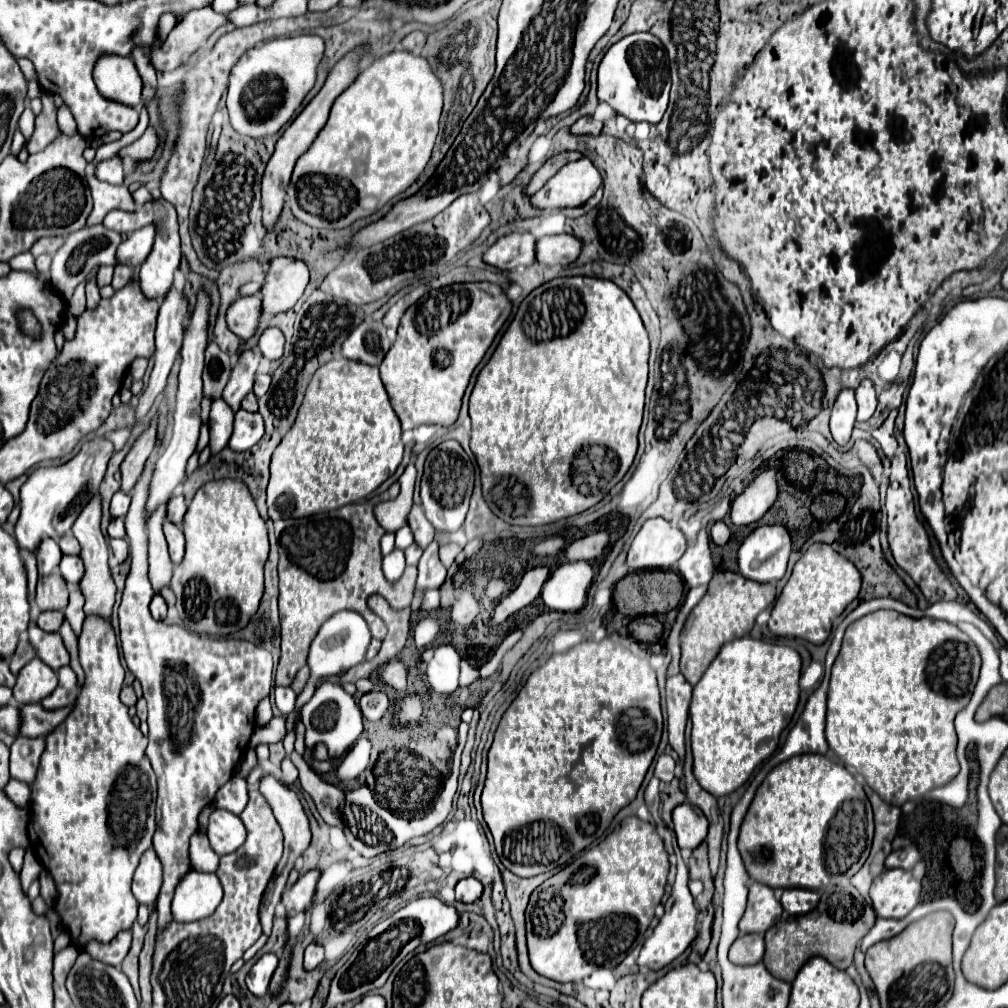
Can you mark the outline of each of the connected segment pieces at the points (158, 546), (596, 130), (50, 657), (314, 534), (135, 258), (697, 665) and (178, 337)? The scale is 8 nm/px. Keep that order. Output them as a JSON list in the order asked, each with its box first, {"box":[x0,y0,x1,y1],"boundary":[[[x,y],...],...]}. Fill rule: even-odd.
[{"box":[146,502,174,592],"boundary":[[[168,502],[160,504],[148,518],[146,528],[148,528],[148,540],[150,540],[150,582],[154,586],[154,590],[158,592],[162,586],[170,584],[172,572],[174,572],[174,564],[170,562],[168,556],[168,546],[166,546],[166,538],[162,532],[162,524],[164,524],[164,512],[166,512]]]},{"box":[570,116,602,134],"boundary":[[[582,116],[580,120],[576,120],[572,126],[570,126],[570,132],[572,134],[600,134],[602,132],[602,122],[594,120],[592,116]]]},{"box":[28,626,70,670],"boundary":[[[30,626],[28,632],[30,632],[30,644],[34,646],[38,658],[44,664],[48,664],[52,670],[58,670],[70,662],[70,656],[66,652],[64,642],[58,632],[48,634],[48,632],[40,630],[38,626]]]},{"box":[274,482,416,686],"boundary":[[[394,482],[386,492],[360,502],[348,504],[338,510],[316,514],[308,518],[288,518],[274,522],[278,536],[278,576],[280,576],[280,624],[282,624],[282,656],[276,670],[276,686],[290,686],[296,672],[308,664],[308,648],[320,630],[320,624],[340,610],[354,610],[366,622],[374,638],[386,636],[384,622],[368,608],[368,598],[380,594],[396,610],[410,606],[410,594],[416,582],[416,568],[406,568],[396,584],[388,584],[382,574],[380,538],[386,530],[376,522],[372,508],[382,500],[392,500],[400,492]]]},{"box":[116,226,154,268],"boundary":[[[146,226],[146,228],[132,232],[116,250],[118,264],[126,262],[132,268],[140,266],[146,260],[146,256],[150,254],[152,242],[154,242],[154,226]]]},{"box":[680,570,776,684],"boundary":[[[718,570],[714,572],[708,592],[704,598],[696,604],[696,608],[690,612],[682,634],[680,634],[680,648],[682,648],[682,660],[680,660],[680,672],[690,684],[696,684],[700,676],[706,672],[710,662],[716,658],[720,648],[736,638],[746,636],[756,616],[768,608],[776,598],[774,584],[760,584],[754,580],[744,580],[744,576],[730,572],[730,570]]]},{"box":[136,286,188,420],"boundary":[[[174,286],[170,288],[168,296],[164,296],[162,300],[162,306],[160,306],[160,314],[158,314],[158,328],[156,328],[156,354],[154,354],[154,368],[152,368],[152,374],[150,374],[150,382],[148,382],[148,388],[144,390],[144,394],[140,396],[138,400],[138,406],[136,406],[136,420],[142,420],[150,406],[154,404],[154,398],[166,388],[166,378],[168,378],[168,372],[176,360],[176,356],[180,354],[180,346],[182,346],[182,338],[184,338],[184,318],[188,314],[188,298],[184,296],[184,292],[178,292]]]}]

